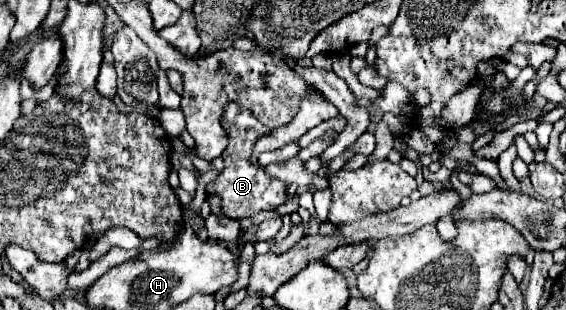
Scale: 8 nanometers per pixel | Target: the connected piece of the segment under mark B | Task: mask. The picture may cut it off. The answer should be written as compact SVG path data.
M227 104L223 114L223 126L229 134L229 146L225 148L225 168L217 176L213 184L207 184L209 194L219 194L223 200L223 214L229 218L251 218L263 210L275 210L277 206L285 204L285 190L287 184L281 180L273 180L265 176L261 166L251 166L249 156L253 152L253 144L259 136L267 134L267 128L261 126L261 122L247 110L237 104Z

